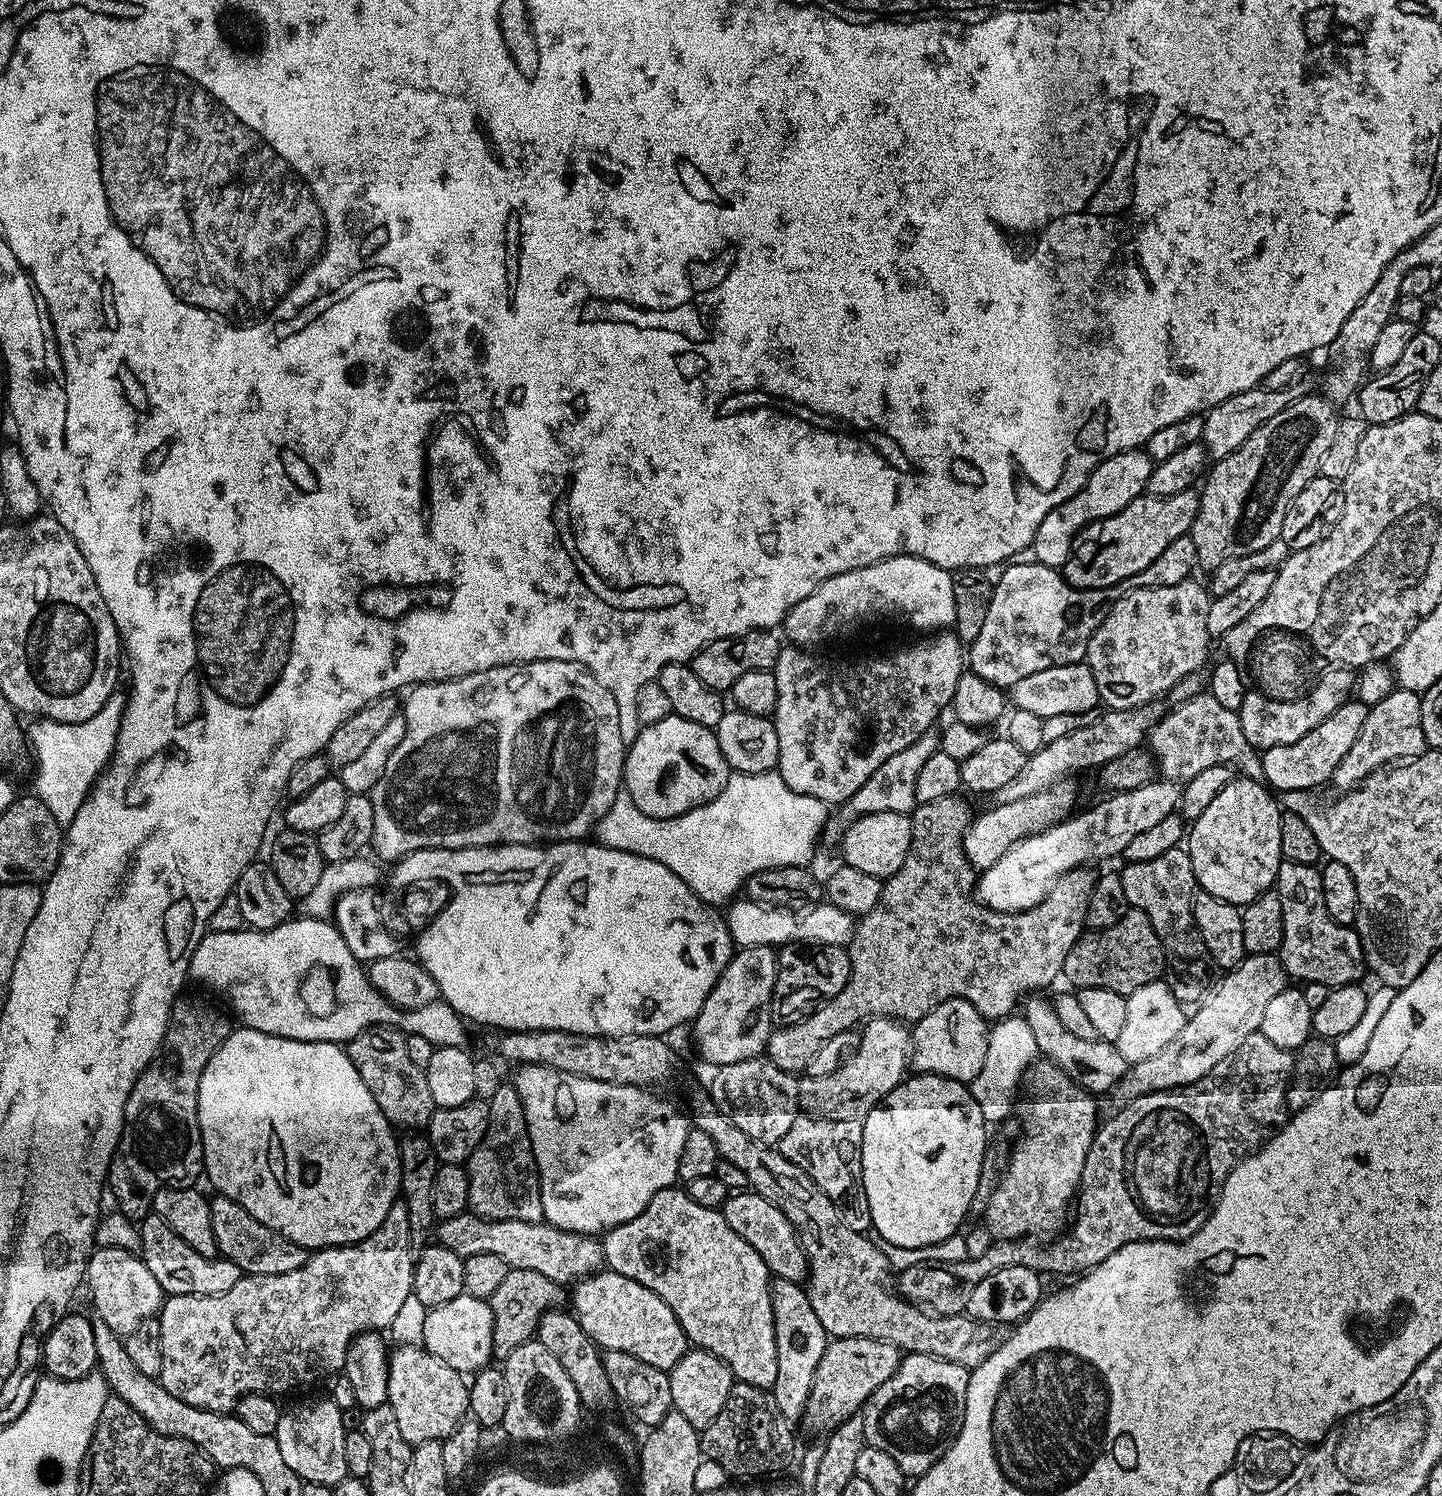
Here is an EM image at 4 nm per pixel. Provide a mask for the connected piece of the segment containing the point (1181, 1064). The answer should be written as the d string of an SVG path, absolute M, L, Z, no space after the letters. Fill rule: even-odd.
M1253 952L1245 955L1244 960L1237 968L1225 971L1220 980L1220 985L1213 987L1209 991L1206 999L1195 1009L1196 1012L1187 1017L1174 1042L1162 1050L1162 1054L1154 1054L1154 1058L1146 1058L1146 1062L1138 1062L1129 1067L1128 1073L1120 1079L1119 1091L1125 1092L1125 1097L1144 1096L1147 1092L1165 1092L1171 1088L1185 1088L1187 1084L1193 1084L1201 1080L1204 1075L1222 1058L1229 1056L1250 1034L1260 1031L1262 1013L1266 1010L1266 1005L1284 988L1289 987L1290 977L1284 971L1284 965L1280 963L1279 955L1267 952Z

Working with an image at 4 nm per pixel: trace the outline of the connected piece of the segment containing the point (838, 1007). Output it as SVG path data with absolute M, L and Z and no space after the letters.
M947 796L917 804L910 815L912 841L910 850L906 850L906 862L902 862L899 870L883 881L884 889L878 906L874 906L870 914L859 917L852 933L852 943L847 945L850 958L848 984L834 998L819 1005L815 1012L773 1031L768 1039L766 1056L774 1062L774 1066L793 1074L803 1073L803 1068L835 1036L842 1035L856 1023L859 1025L869 1018L915 1022L930 1014L934 1006L954 998L970 1002L989 1022L1002 1020L1017 1011L1023 997L1044 990L1047 984L1055 982L1056 976L1058 980L1064 971L1066 954L1070 954L1076 941L1084 935L1086 906L1097 877L1095 871L1091 872L1091 867L1075 868L1062 874L1049 887L1043 902L1030 910L995 912L970 895L978 872L963 850L963 836L970 823L970 815L960 798Z

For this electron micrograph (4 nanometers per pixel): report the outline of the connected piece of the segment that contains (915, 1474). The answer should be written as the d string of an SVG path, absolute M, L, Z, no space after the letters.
M907 1353L901 1359L898 1370L863 1406L862 1421L865 1428L867 1447L885 1451L898 1464L905 1477L919 1478L942 1458L945 1448L955 1440L964 1421L966 1406L966 1386L968 1385L969 1369L954 1362L944 1361L940 1357L927 1356L924 1353Z

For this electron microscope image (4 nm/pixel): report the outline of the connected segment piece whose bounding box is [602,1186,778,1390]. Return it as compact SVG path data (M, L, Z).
M676 1186L662 1189L658 1194L654 1194L654 1198L646 1206L646 1210L642 1210L642 1214L638 1214L638 1218L630 1218L630 1222L614 1226L609 1232L603 1233L605 1265L611 1271L622 1274L631 1280L636 1280L654 1294L658 1294L658 1298L662 1298L662 1302L666 1302L666 1306L670 1306L670 1310L674 1310L674 1314L678 1318L682 1330L688 1335L689 1341L695 1347L703 1348L705 1352L712 1352L717 1356L732 1371L733 1377L739 1383L758 1386L765 1390L771 1389L774 1378L778 1378L778 1354L776 1353L776 1339L774 1338L772 1280L766 1262L762 1262L762 1258L758 1258L758 1254L754 1250L754 1246L750 1246L750 1242L738 1238L738 1234L734 1234L734 1230L730 1230L730 1226L724 1221L723 1211L698 1206L698 1202L694 1202L688 1197L687 1191L680 1189L679 1192L678 1189L679 1187Z

